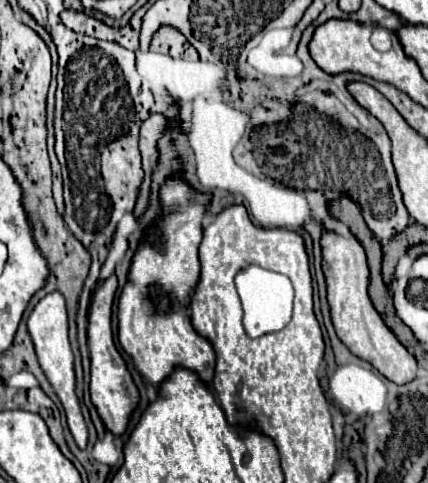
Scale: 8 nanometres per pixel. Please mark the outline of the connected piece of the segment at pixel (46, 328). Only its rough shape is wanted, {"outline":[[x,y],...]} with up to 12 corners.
{"outline":[[59,291],[27,319],[43,373],[77,447],[87,425],[75,393],[67,309]]}

